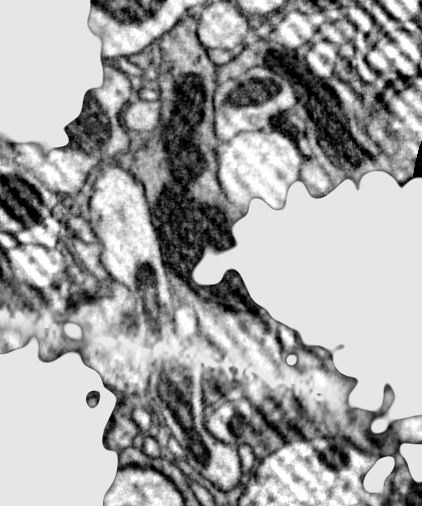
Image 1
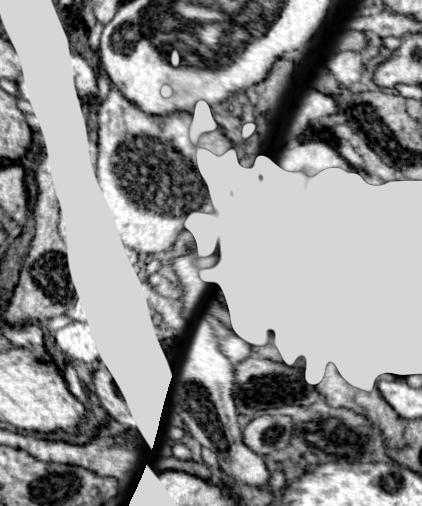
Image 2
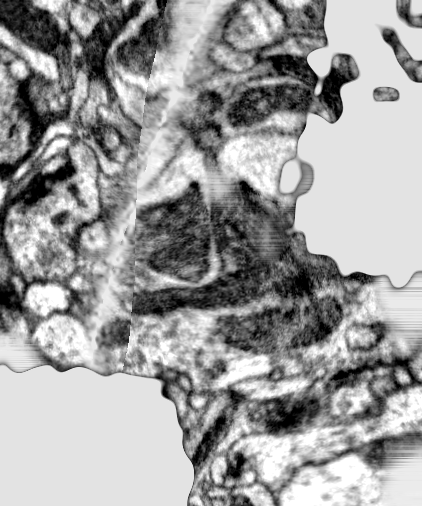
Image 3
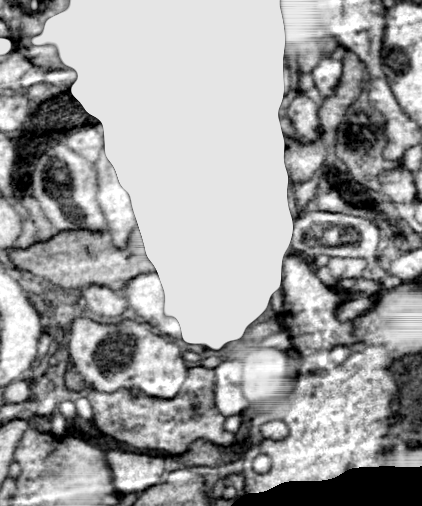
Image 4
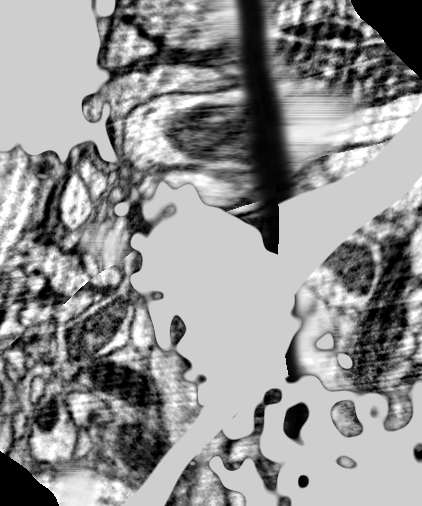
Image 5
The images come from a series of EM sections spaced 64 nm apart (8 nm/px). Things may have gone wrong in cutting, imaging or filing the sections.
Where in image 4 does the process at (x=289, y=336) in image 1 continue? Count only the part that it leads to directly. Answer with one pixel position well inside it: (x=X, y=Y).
(x=304, y=112)

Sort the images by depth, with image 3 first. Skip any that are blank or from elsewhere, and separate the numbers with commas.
3, 4, 5, 1, 2

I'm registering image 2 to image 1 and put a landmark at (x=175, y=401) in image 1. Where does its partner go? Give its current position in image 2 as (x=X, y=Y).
(x=201, y=416)

